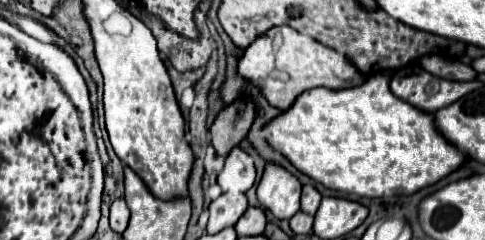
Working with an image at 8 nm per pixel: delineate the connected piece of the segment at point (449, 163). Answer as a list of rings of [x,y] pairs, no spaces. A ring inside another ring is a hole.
[[[386,72],[346,90],[306,90],[288,110],[264,124],[262,134],[272,150],[288,158],[308,178],[328,190],[362,198],[414,194],[464,162],[458,150],[450,150],[434,134],[428,112],[400,102],[390,92]]]

